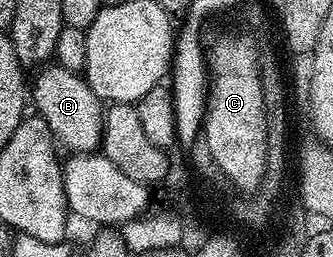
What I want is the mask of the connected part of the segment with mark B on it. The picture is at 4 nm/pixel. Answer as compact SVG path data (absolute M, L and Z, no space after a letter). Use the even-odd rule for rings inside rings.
M46 63L36 70L37 78L31 81L31 105L47 121L58 146L70 154L96 153L101 148L106 106L91 91L84 76L56 63Z

